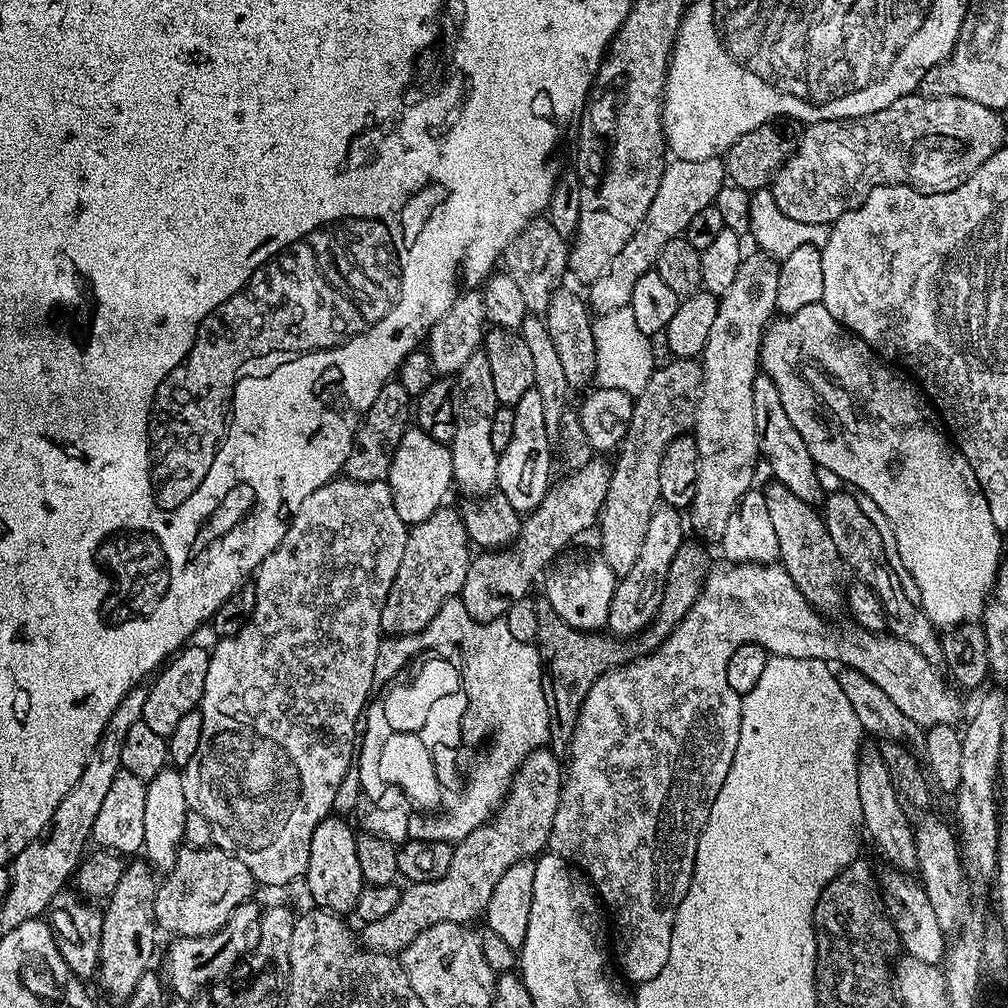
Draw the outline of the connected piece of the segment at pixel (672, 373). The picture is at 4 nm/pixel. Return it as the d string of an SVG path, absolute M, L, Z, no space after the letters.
M669 359L669 364L661 363L653 372L650 382L646 382L646 390L635 397L632 406L632 417L626 438L615 453L616 469L613 467L608 480L608 493L604 499L604 508L600 512L598 529L600 528L600 544L604 561L614 570L617 578L630 574L634 562L638 562L638 554L642 554L642 541L646 539L646 526L650 526L650 518L661 503L658 490L658 466L662 466L662 454L666 454L666 446L674 442L674 438L685 435L696 422L696 402L700 398L704 383L704 370L699 359Z

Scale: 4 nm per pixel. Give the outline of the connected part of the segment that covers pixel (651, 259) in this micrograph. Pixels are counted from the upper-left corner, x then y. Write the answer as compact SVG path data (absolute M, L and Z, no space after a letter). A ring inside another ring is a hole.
M673 159L665 167L662 178L658 182L658 194L654 194L654 202L650 202L650 210L646 210L646 218L642 218L638 230L634 230L634 238L630 238L630 242L622 246L622 254L618 254L618 258L610 262L604 275L593 280L587 289L586 300L591 311L605 314L629 307L634 294L634 282L638 282L642 274L655 269L658 254L662 254L662 246L666 246L666 242L670 242L676 236L683 236L690 226L690 221L694 219L694 214L713 207L717 203L720 189L725 187L725 184L723 159L702 162Z

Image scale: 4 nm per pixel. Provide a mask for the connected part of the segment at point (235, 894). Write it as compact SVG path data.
M181 847L176 861L166 875L159 881L154 898L154 914L157 925L168 932L172 932L173 937L177 936L215 936L217 932L223 932L226 922L238 910L240 904L245 904L247 900L253 899L258 885L250 870L241 868L240 863L228 853L218 847L210 848L190 848Z

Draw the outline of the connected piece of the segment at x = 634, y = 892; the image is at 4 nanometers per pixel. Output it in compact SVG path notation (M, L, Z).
M724 562L721 565L721 568L713 567L709 571L708 577L704 580L704 589L698 594L698 602L694 602L694 606L690 606L690 610L682 618L682 622L678 622L674 631L666 639L655 645L656 649L653 652L648 652L645 656L638 657L637 660L635 658L629 659L618 667L611 668L606 674L602 674L598 678L598 682L594 682L594 686L590 688L590 694L586 694L578 714L578 726L574 730L572 742L566 753L566 775L560 791L558 814L554 814L554 826L550 830L550 838L548 839L548 848L554 854L558 854L570 861L571 864L576 865L592 881L603 907L610 917L611 927L612 924L616 927L614 940L615 943L617 940L620 945L617 948L615 945L614 948L615 963L618 965L623 979L636 986L650 982L650 978L662 974L662 966L666 966L666 958L670 958L670 934L674 930L674 918L678 906L682 902L682 898L686 898L686 890L690 890L694 858L698 850L698 838L710 818L710 806L714 806L714 798L718 798L718 790L722 790L722 782L726 782L726 774L730 774L730 762L734 762L734 750L738 750L738 734L742 726L742 696L734 692L726 678L726 668L734 650L744 644L760 644L765 651L773 656L814 658L815 660L835 662L837 665L840 663L840 666L844 668L858 670L862 674L866 674L866 678L870 678L870 682L874 682L874 686L878 686L878 690L882 690L882 694L886 694L886 698L890 698L890 702L894 702L894 706L898 706L898 710L902 710L902 714L906 714L906 718L910 718L925 730L939 724L959 725L965 715L964 704L960 701L959 696L961 693L947 679L944 681L940 677L941 669L930 666L930 662L926 662L926 658L922 658L922 654L914 646L910 646L910 642L902 642L891 634L871 632L855 622L844 625L832 624L836 622L829 622L809 604L807 598L802 594L802 590L798 590L794 578L790 578L790 574L779 562L770 564Z

